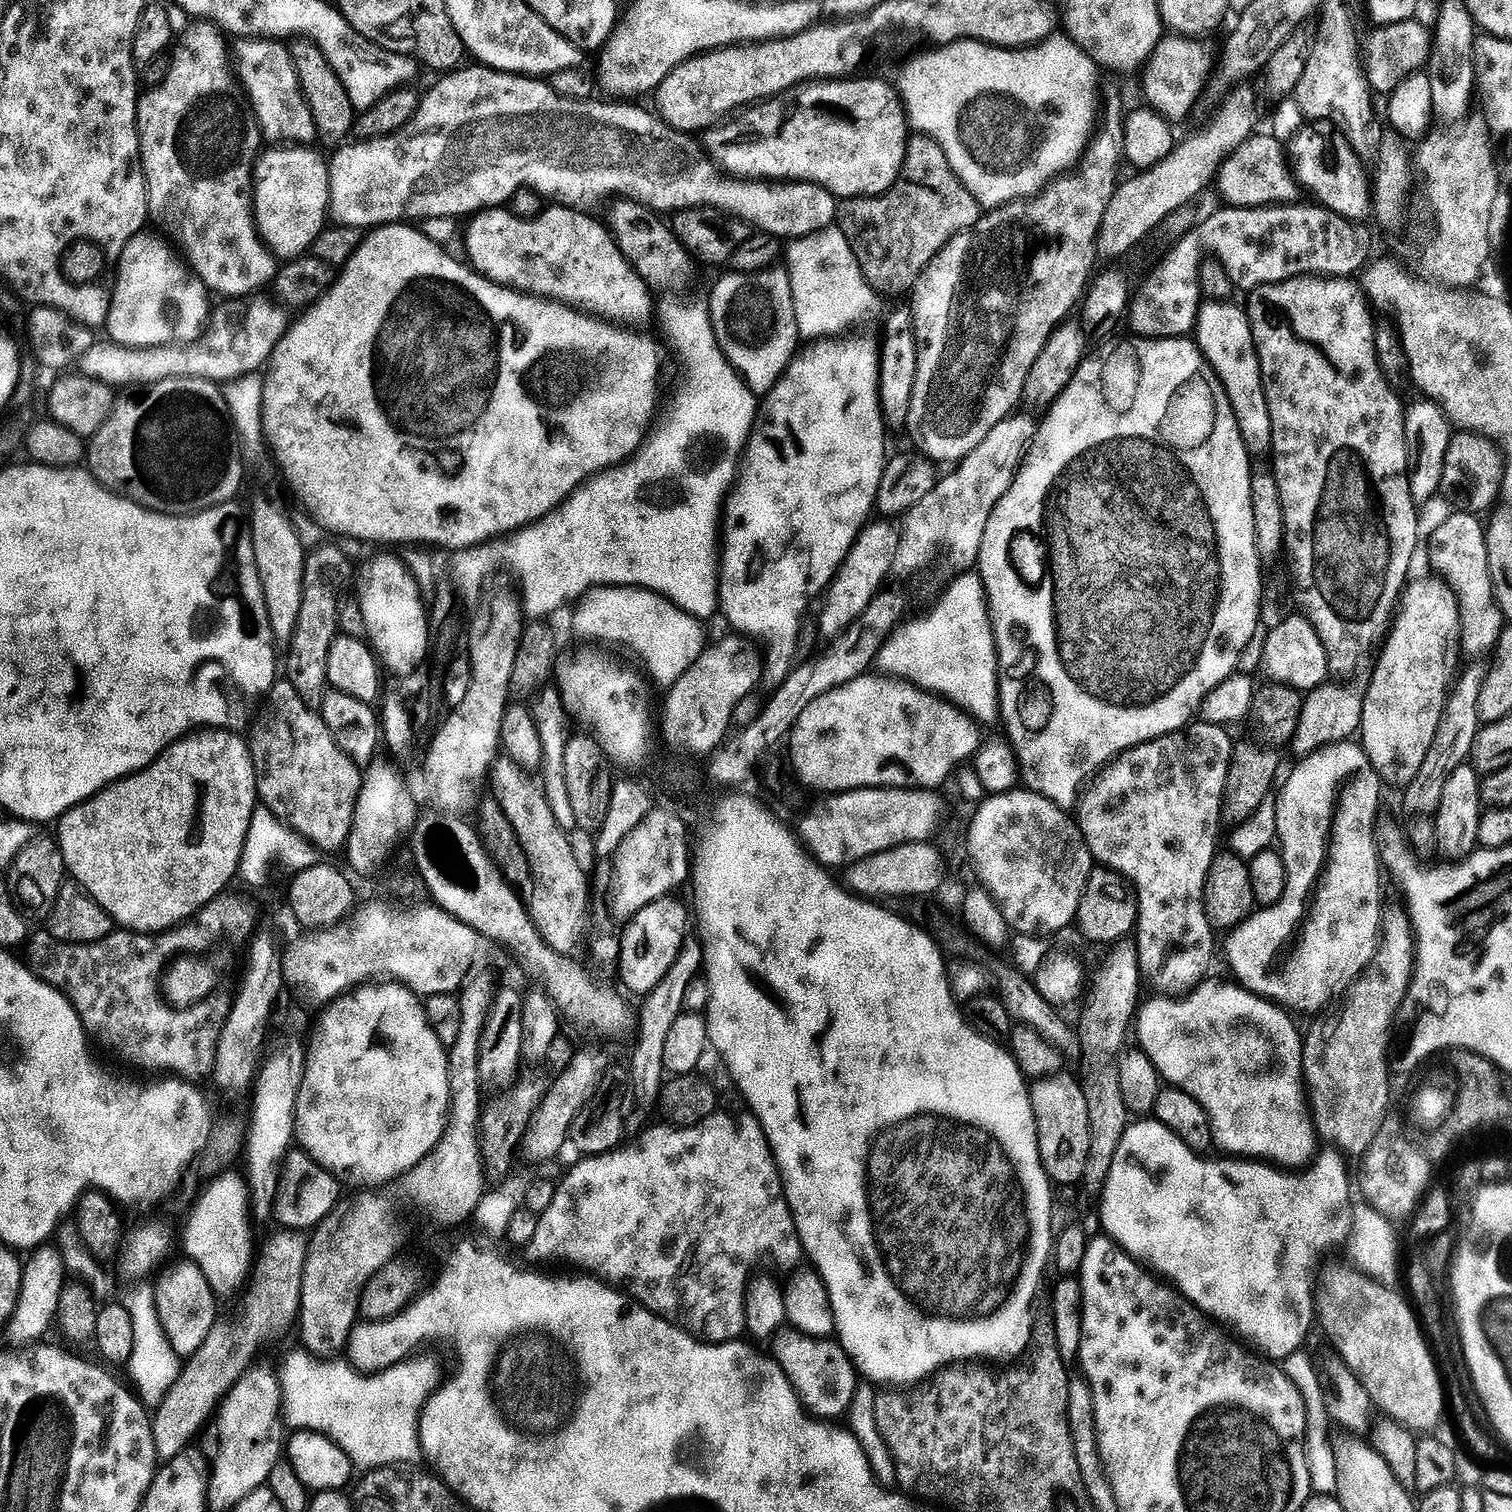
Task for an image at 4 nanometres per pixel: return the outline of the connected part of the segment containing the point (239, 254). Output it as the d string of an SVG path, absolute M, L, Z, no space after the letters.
M192 22L192 25L181 36L179 33L178 43L170 56L169 74L160 85L149 87L144 92L145 96L143 93L139 97L136 106L136 130L140 133L140 165L144 167L144 181L148 191L148 215L151 223L153 225L156 223L161 228L159 231L179 249L183 259L190 265L191 271L203 282L209 293L215 294L217 292L220 296L249 295L248 297L251 297L256 294L251 294L251 292L256 292L259 288L266 287L267 284L271 285L275 281L278 271L277 257L268 251L268 246L261 239L260 230L256 227L254 207L254 177L266 141L264 132L260 129L260 123L256 121L256 113L252 111L246 89L234 71L233 57L232 60L228 57L228 44L224 39L226 39L225 33L212 22Z

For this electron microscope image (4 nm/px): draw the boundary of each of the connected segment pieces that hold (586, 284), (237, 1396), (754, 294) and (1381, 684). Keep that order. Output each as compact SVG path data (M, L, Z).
M561 206L545 207L540 216L533 220L519 220L511 210L505 210L503 207L479 211L470 220L472 225L468 228L467 259L475 271L487 276L493 284L499 284L501 288L531 294L548 302L559 302L592 318L605 322L620 322L620 319L634 319L637 312L642 319L650 319L653 297L640 296L646 292L644 280L628 265L628 260L620 253L620 247L616 245L611 231L588 216L591 215L575 208Z
M256 1366L240 1376L235 1386L224 1397L215 1417L215 1424L216 1436L220 1441L216 1444L216 1461L212 1464L212 1476L210 1472L206 1480L206 1496L209 1501L216 1500L218 1507L228 1507L228 1510L232 1510L251 1492L267 1485L270 1470L274 1470L274 1466L282 1459L282 1441L286 1436L286 1428L282 1423L282 1397L277 1373L273 1369L271 1372L268 1368Z
M776 266L771 270L762 272L737 272L729 271L729 276L724 276L712 288L712 301L706 304L710 313L712 329L716 335L718 346L724 352L724 357L736 367L740 377L744 379L748 389L758 398L767 397L782 379L785 370L797 355L796 343L802 340L798 330L798 318L794 310L794 294L792 283L787 271Z
M1409 583L1402 595L1394 623L1387 633L1388 645L1372 672L1372 685L1364 692L1364 713L1358 736L1364 753L1372 763L1372 769L1387 787L1389 784L1392 788L1403 790L1413 782L1434 742L1440 719L1444 716L1446 696L1440 692L1440 652L1444 652L1444 640L1448 640L1448 620L1456 620L1455 609L1444 604L1443 595L1436 588L1418 589Z

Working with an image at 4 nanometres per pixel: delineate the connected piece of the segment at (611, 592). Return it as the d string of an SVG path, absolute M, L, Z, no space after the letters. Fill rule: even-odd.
M609 586L593 588L580 597L576 608L576 628L584 636L596 640L610 640L621 644L640 655L639 663L646 669L653 681L670 686L678 682L694 666L694 662L704 653L705 625L689 612L668 601L667 596L658 592L649 592L646 588L626 588ZM600 639L600 640L598 640ZM652 676L653 677L652 677Z

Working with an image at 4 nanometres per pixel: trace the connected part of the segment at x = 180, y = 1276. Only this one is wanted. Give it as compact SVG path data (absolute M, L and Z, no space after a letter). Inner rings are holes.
M194 1262L184 1264L166 1273L156 1284L152 1295L164 1332L177 1356L190 1358L205 1342L212 1327L218 1321L218 1297L206 1281L201 1268Z

